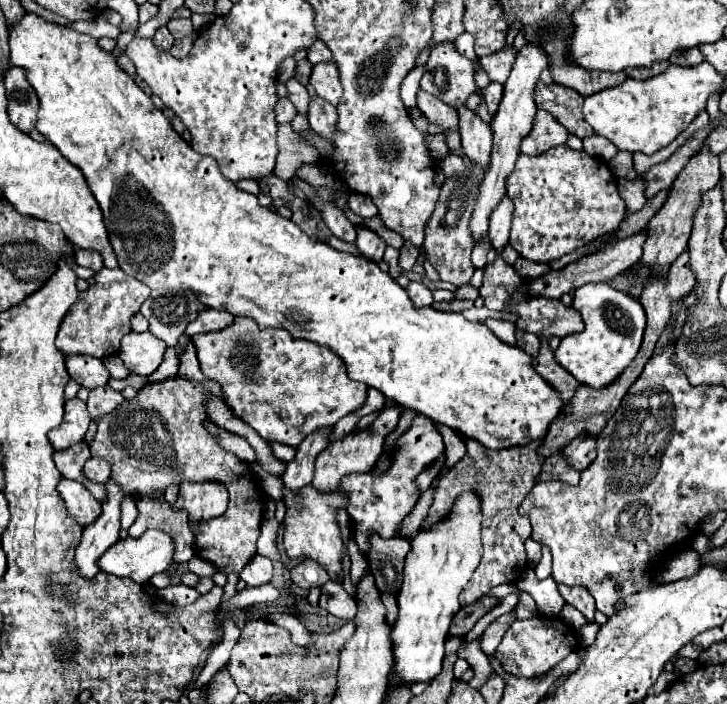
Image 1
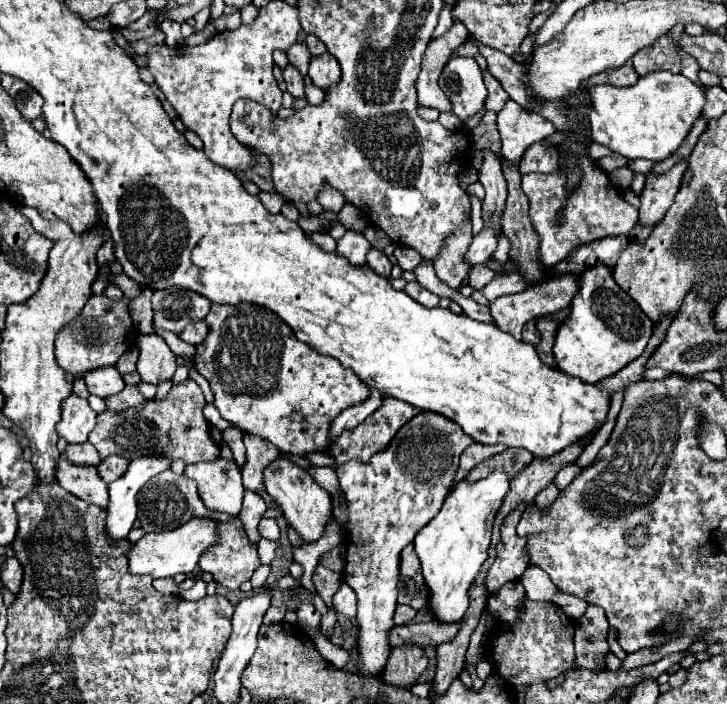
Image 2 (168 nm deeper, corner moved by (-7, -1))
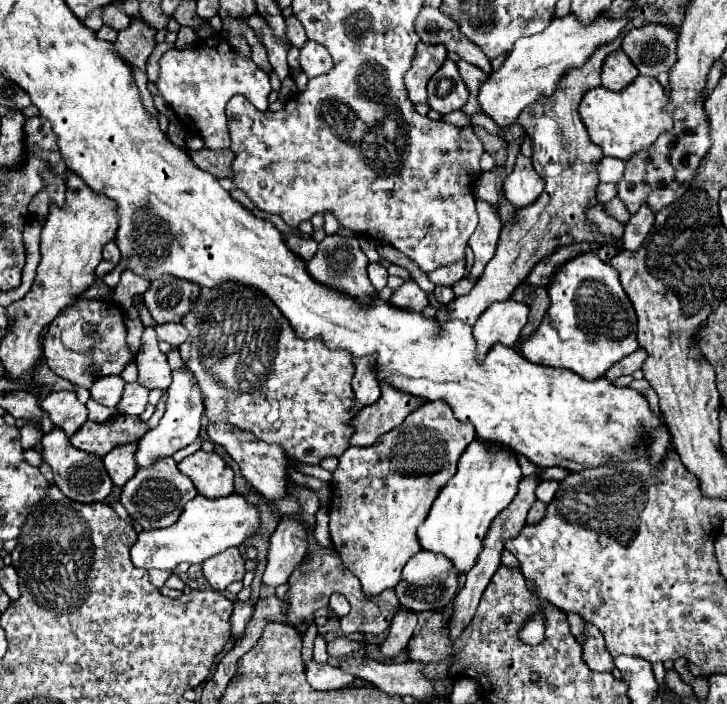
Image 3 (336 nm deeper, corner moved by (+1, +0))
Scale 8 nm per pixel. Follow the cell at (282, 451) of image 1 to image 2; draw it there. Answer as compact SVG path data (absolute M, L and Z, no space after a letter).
M310 453L310 455L306 455L306 459L316 467L332 467L334 469L334 459L328 453Z

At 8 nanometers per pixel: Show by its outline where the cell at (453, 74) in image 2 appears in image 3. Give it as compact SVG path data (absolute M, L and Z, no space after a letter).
M446 60L442 68L428 82L428 104L440 114L460 110L468 100L468 88L464 86L456 62Z

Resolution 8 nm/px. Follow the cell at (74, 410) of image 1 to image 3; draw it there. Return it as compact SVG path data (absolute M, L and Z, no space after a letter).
M70 390L50 392L40 406L54 422L54 426L62 428L68 436L72 436L88 420L86 406Z

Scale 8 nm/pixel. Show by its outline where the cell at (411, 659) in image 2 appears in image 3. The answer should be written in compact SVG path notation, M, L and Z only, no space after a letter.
M398 608L394 620L392 620L392 626L390 626L390 634L388 638L382 642L380 646L380 652L386 656L386 658L396 658L400 652L406 650L412 634L414 634L414 628L416 628L418 620L416 620L416 614L410 612L410 610L404 610L404 608Z

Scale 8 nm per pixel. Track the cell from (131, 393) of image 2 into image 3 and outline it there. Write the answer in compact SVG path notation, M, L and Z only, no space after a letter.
M138 382L134 384L126 384L122 398L116 406L116 410L120 414L130 414L130 416L140 416L144 412L148 404L148 390L144 386L140 386Z

